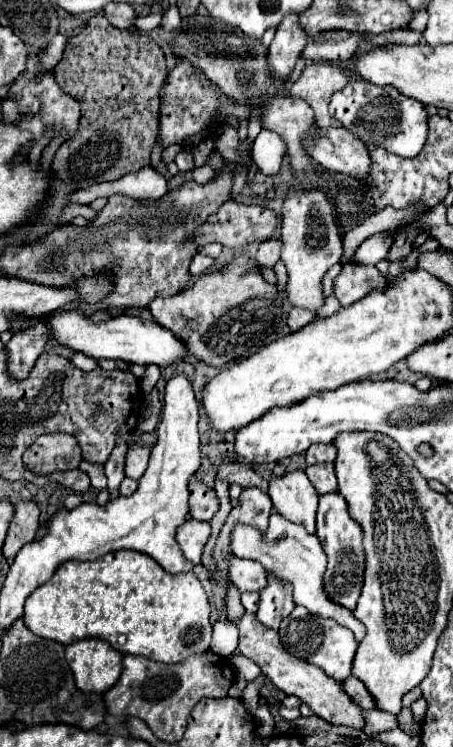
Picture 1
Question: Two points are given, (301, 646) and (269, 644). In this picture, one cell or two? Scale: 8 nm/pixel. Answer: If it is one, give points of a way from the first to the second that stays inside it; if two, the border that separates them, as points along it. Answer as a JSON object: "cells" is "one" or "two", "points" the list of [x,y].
{"cells":"two","points":[[277,630],[281,644],[290,655],[307,661],[309,664],[314,664],[317,668],[324,671],[326,675],[340,682]]}

